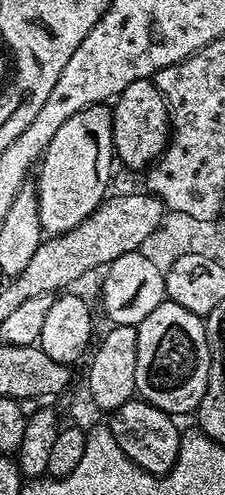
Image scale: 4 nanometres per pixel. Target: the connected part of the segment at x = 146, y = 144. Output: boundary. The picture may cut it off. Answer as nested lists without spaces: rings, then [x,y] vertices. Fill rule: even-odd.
[[[151,79],[139,80],[115,97],[112,108],[112,150],[117,161],[128,168],[147,169],[160,159],[168,147],[170,121],[168,103]]]

